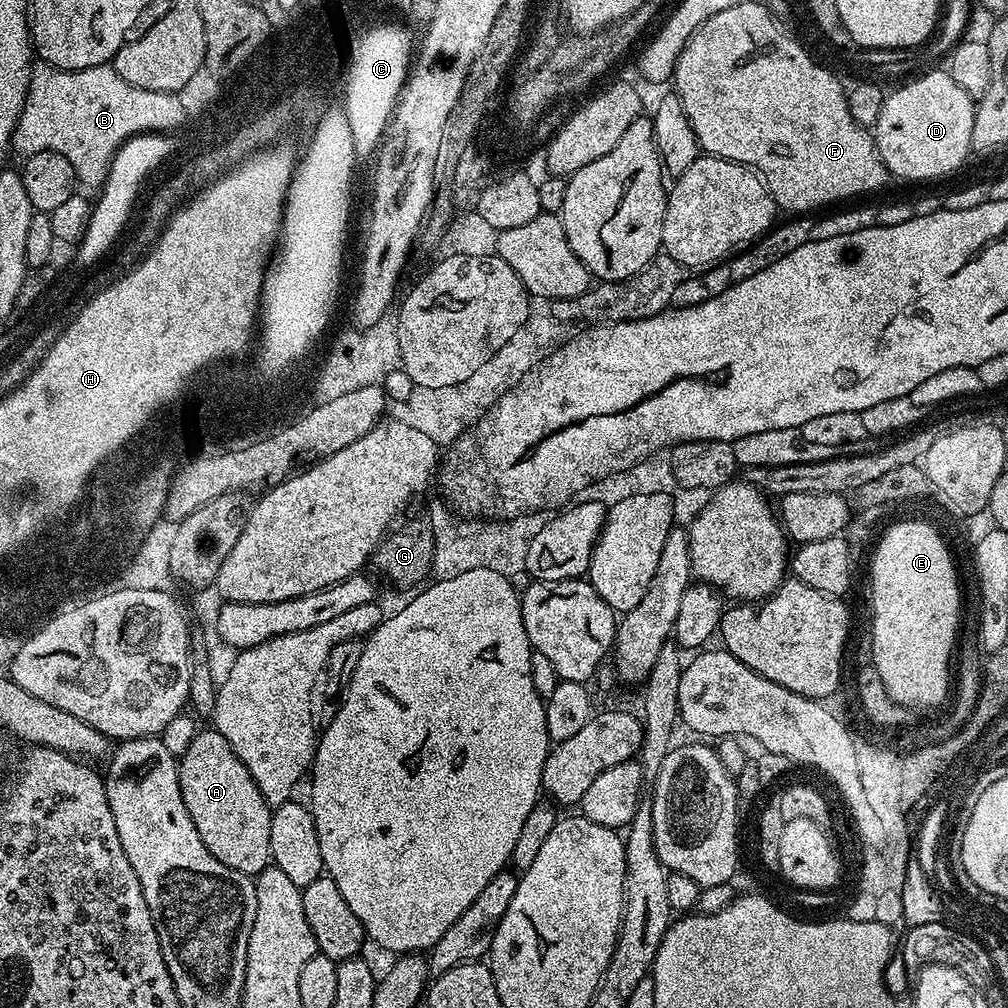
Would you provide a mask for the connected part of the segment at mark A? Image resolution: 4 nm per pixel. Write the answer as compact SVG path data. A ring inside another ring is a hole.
M215 730L197 731L195 738L186 746L186 750L178 758L180 770L180 789L182 802L186 802L186 810L190 810L190 818L194 818L194 830L198 830L198 838L206 842L206 850L218 858L218 862L226 862L234 870L244 872L255 878L262 869L269 867L272 859L270 850L270 822L273 809L262 798L262 790L254 782L250 770L234 754L230 742Z

